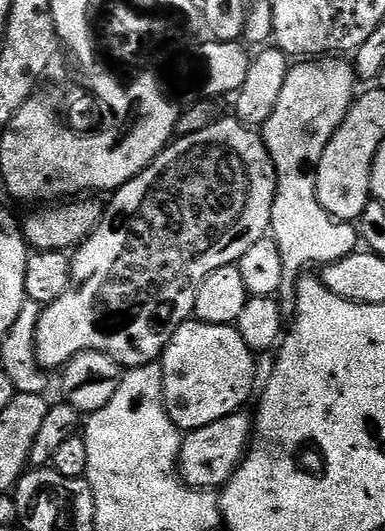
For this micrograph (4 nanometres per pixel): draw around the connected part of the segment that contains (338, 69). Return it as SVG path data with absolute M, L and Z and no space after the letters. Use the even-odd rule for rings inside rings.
M328 55L321 61L302 61L293 64L284 81L283 90L280 91L276 110L260 131L277 175L277 191L273 199L270 233L280 248L281 262L284 263L284 271L288 277L301 274L305 270L303 268L310 265L321 267L338 262L355 252L360 243L357 228L351 222L340 222L330 217L319 202L316 191L317 168L323 157L324 148L346 118L358 89L355 66L345 61L347 61L345 58Z

